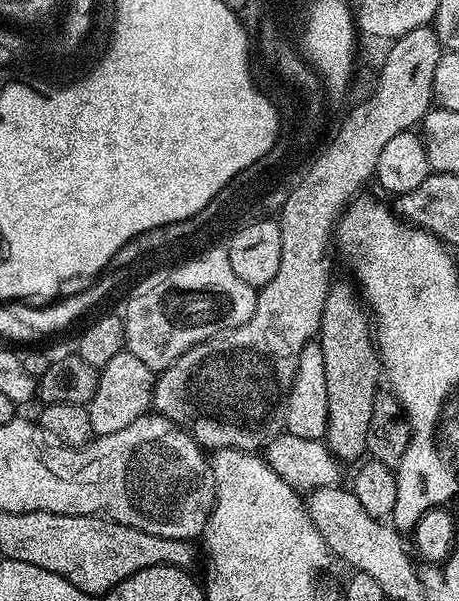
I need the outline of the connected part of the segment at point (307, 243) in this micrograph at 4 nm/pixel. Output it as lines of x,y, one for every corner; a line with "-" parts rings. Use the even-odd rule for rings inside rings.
429,26
416,28
392,41
388,48
385,61
382,59
379,64
377,94
373,100
353,113
352,119
348,120
341,132
340,140
332,144
329,152
321,157
321,164
313,168
313,176
309,176
309,180
297,182
289,189
293,200
288,200
289,208
284,207
281,213
285,218
285,256
279,254
275,276
259,289
251,318
234,328
224,328
194,348
187,349
172,366
156,377
153,400
161,400
162,406
169,408
165,409
169,419
185,429
202,449
257,454
268,448
273,439
282,435
285,412
273,411
280,404
282,407
283,401
292,392
301,352
318,335
325,295
331,285
330,278
325,277
325,251
329,248
329,236
331,240
339,217
350,201
360,193
357,191
368,180
374,179
383,146
387,146
395,134
416,129
435,100
435,68
443,53
443,45
438,40
436,31

